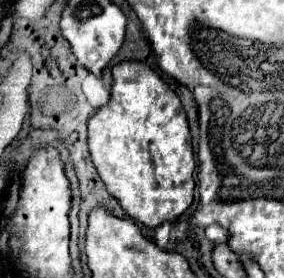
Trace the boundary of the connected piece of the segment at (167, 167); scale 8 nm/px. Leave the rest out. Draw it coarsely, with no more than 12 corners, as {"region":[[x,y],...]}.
{"region":[[146,63],[112,69],[88,121],[100,179],[154,231],[194,201],[178,95]]}

